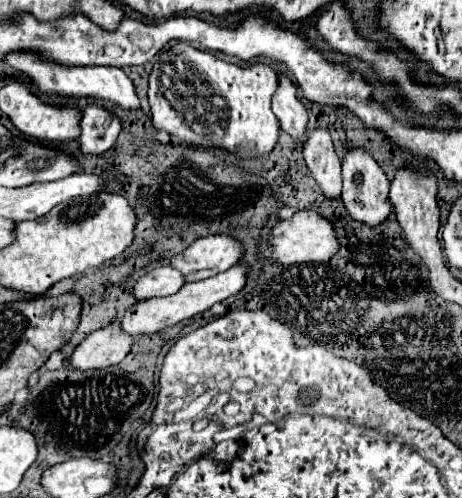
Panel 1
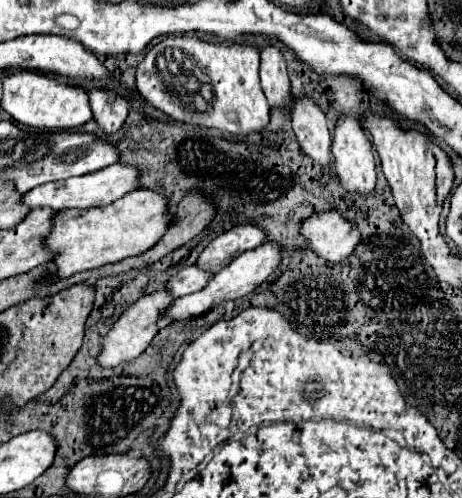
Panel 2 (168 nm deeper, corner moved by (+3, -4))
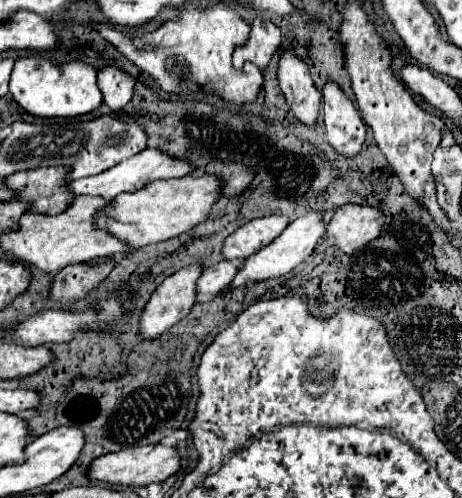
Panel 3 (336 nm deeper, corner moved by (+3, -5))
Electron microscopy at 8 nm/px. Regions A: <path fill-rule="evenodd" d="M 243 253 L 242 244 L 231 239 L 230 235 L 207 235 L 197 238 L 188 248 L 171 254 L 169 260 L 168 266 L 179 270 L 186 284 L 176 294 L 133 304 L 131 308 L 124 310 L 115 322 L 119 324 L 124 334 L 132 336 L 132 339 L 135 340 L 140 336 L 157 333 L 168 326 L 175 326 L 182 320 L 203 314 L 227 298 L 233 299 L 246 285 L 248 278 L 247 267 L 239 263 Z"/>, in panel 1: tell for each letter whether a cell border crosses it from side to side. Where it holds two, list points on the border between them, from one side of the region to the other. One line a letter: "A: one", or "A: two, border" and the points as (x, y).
A: two, border (238, 263), (232, 264), (227, 269), (210, 277), (186, 283)

